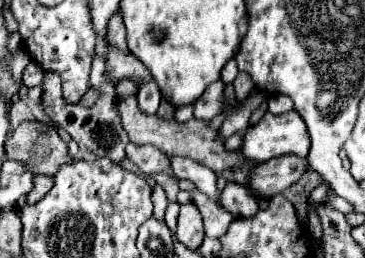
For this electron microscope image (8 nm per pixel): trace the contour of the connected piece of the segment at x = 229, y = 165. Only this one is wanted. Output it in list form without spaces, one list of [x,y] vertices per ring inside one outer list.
[[[135,95],[119,99],[119,115],[121,115],[123,129],[127,131],[131,143],[135,143],[135,145],[153,145],[159,151],[163,151],[167,157],[189,157],[189,159],[213,169],[215,173],[233,171],[235,167],[241,167],[245,163],[255,165],[241,151],[229,153],[223,147],[223,139],[219,137],[219,131],[211,129],[209,123],[205,123],[201,119],[193,117],[187,123],[179,123],[179,121],[165,121],[165,119],[161,119],[157,115],[145,115],[143,111],[139,111]]]

